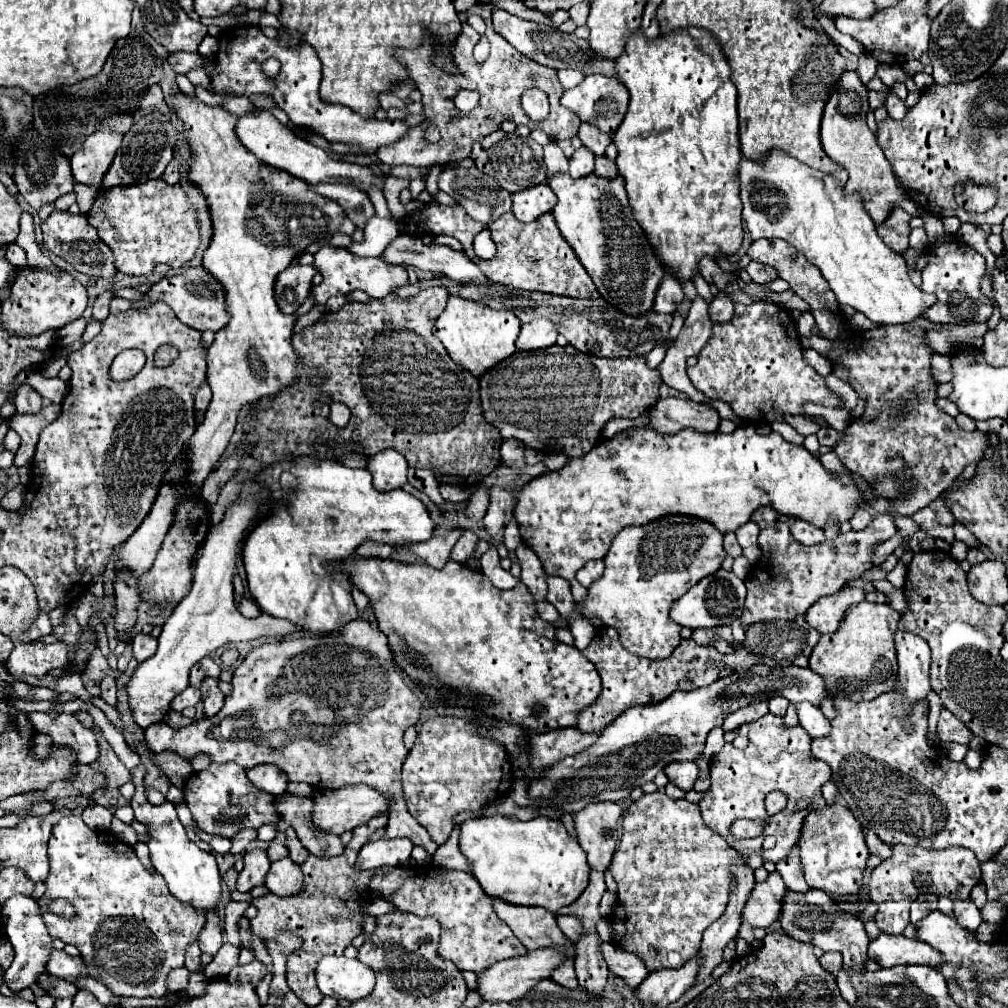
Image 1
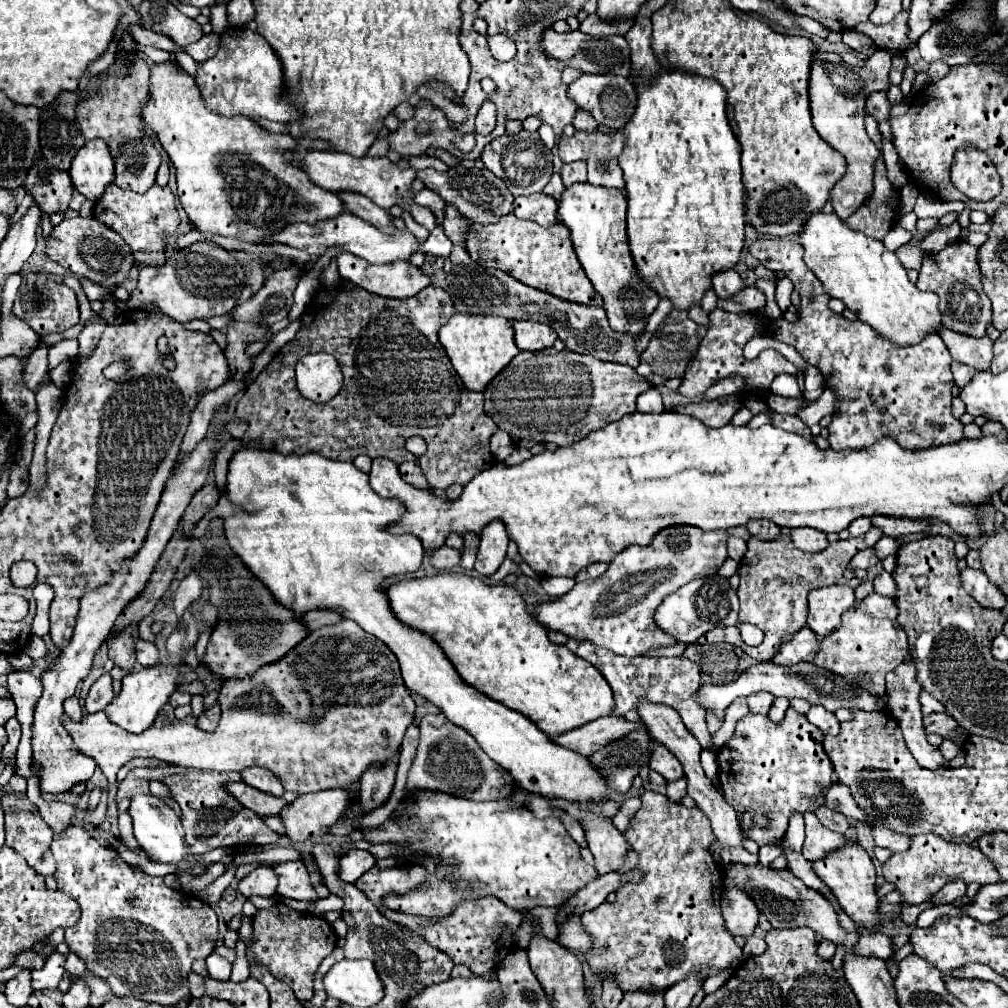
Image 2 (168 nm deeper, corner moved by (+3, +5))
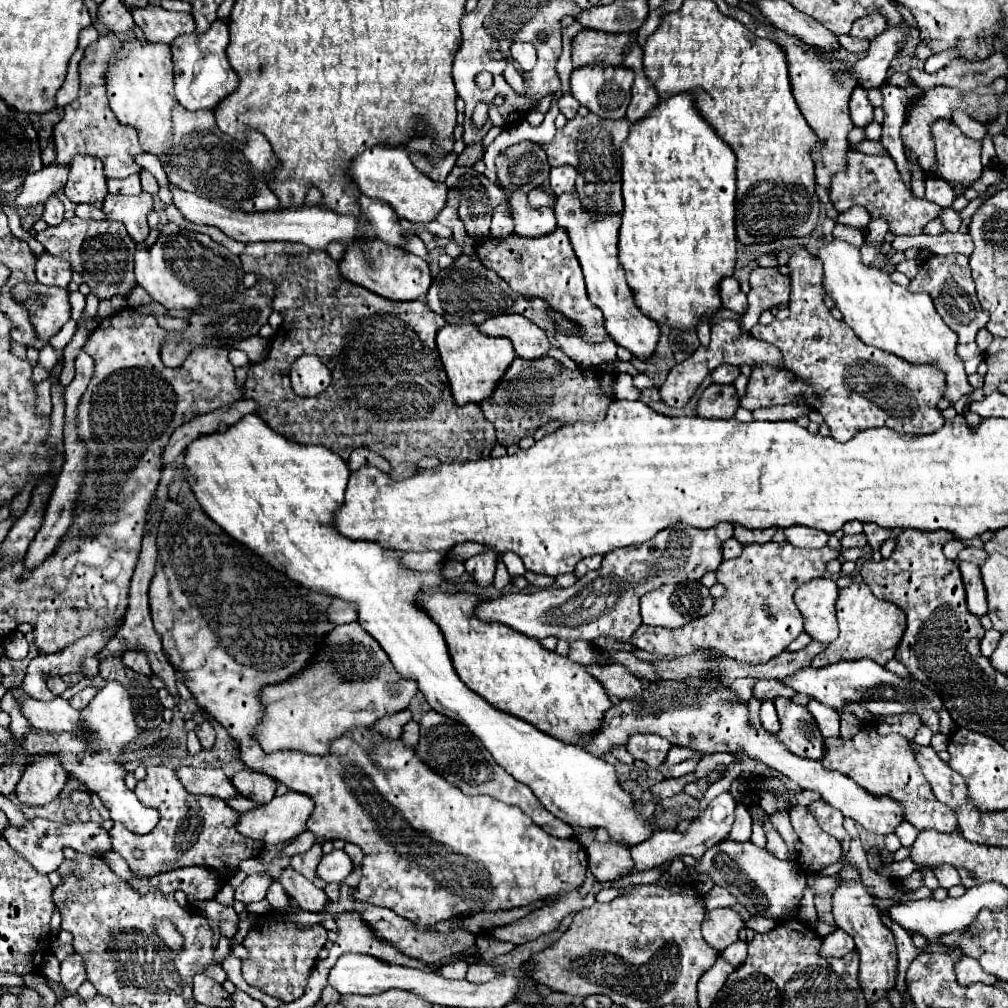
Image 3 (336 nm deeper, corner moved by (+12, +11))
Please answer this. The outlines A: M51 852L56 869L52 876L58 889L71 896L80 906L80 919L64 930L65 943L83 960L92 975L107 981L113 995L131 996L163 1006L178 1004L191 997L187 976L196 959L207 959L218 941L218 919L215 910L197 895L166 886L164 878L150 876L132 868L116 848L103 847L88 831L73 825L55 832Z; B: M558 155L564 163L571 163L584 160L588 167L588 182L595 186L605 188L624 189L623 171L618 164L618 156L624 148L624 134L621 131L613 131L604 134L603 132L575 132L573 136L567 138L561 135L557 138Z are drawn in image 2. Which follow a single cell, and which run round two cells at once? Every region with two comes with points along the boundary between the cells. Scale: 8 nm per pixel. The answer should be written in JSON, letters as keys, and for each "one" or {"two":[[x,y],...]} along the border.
{"A":"one","B":"one"}

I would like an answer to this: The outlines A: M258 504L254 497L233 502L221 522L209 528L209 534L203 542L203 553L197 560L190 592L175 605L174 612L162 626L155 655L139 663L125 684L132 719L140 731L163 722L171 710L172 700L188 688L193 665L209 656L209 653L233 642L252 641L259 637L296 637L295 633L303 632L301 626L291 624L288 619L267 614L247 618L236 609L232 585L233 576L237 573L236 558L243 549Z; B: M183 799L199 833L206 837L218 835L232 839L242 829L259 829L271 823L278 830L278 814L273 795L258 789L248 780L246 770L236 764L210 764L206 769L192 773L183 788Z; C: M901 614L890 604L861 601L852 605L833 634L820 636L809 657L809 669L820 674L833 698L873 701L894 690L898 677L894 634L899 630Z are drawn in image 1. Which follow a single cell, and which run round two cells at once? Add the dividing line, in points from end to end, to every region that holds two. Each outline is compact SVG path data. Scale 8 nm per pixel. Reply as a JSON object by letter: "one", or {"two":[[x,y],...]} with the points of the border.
{"A":"one","B":"one","C":"one"}

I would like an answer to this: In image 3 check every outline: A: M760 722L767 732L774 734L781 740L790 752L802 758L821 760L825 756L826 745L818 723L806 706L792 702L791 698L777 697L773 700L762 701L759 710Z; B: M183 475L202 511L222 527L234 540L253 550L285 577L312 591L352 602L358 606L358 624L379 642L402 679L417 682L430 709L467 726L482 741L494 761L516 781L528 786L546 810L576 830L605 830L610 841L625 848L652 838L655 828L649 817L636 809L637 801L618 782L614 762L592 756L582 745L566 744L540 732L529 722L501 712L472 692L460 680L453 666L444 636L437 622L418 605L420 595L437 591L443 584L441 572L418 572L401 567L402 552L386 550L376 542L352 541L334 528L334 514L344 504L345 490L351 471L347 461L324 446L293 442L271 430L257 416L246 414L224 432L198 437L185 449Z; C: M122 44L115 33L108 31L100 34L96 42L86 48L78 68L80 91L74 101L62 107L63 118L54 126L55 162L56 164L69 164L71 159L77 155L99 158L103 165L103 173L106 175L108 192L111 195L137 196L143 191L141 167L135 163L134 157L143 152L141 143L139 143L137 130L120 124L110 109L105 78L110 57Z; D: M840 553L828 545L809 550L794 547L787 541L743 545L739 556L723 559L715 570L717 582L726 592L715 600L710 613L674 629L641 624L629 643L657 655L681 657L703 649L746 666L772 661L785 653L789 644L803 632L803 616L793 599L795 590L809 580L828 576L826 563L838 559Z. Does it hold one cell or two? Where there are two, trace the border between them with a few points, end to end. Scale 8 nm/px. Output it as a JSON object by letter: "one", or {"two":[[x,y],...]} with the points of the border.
{"A":{"two":[[773,700],[780,726],[776,734]]},"B":"one","C":{"two":[[139,172],[137,171],[121,178],[107,179]]},"D":"one"}

